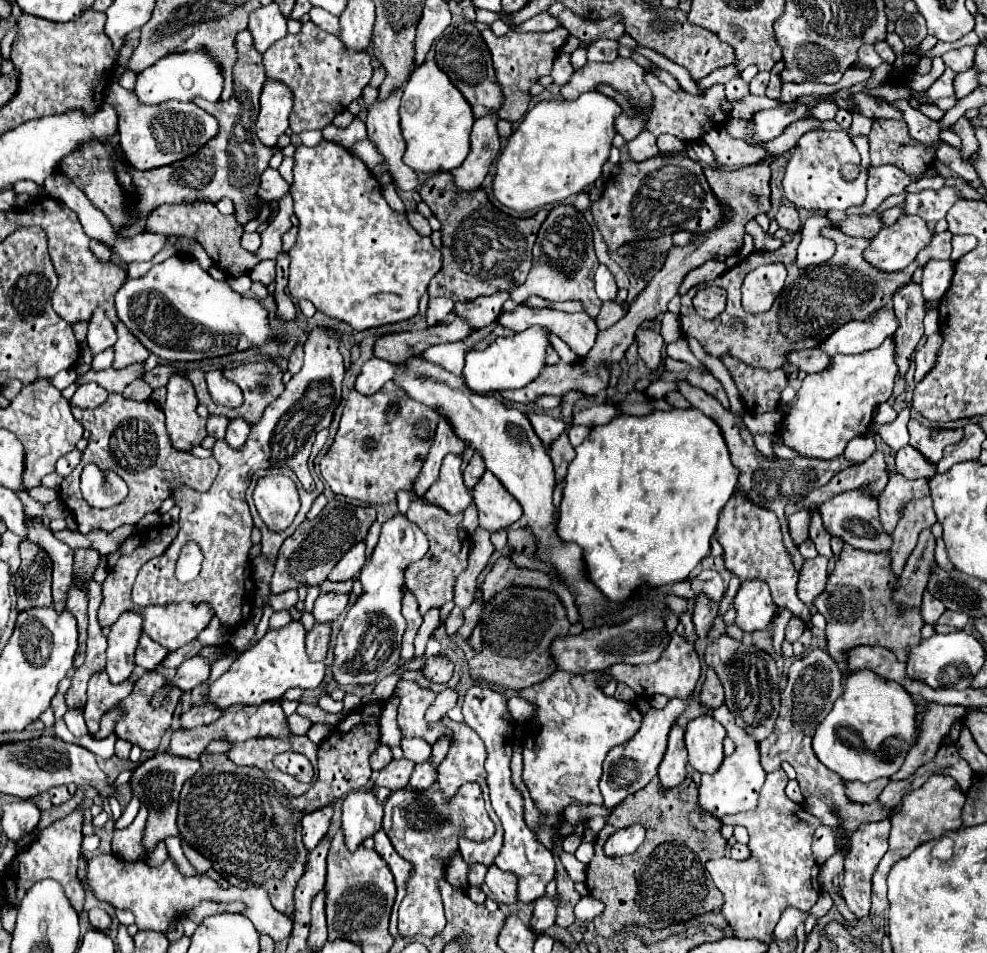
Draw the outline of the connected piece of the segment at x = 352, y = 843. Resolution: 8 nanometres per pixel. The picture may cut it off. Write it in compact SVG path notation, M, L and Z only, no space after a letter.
M360 789L350 793L342 803L342 831L346 847L356 849L366 837L374 835L382 827L382 805L372 789Z

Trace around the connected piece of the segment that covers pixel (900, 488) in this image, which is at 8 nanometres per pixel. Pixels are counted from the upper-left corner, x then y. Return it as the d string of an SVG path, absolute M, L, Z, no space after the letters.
M898 473L890 475L890 481L884 489L884 493L878 497L878 511L880 511L880 523L886 533L892 533L902 507L912 499L922 499L928 495L928 481L922 479L906 479Z

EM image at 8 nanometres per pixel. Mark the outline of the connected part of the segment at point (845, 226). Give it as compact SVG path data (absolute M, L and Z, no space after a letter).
M830 211L828 219L834 221L846 235L852 235L852 237L872 239L882 227L880 215L862 217L862 215L844 215L844 213L838 213L838 211Z

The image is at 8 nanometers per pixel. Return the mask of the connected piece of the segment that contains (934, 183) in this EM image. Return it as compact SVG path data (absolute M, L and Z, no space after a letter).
M930 177L930 179L922 179L918 183L912 183L906 187L908 193L914 193L914 191L922 191L922 189L940 189L944 187L944 179L942 177Z

